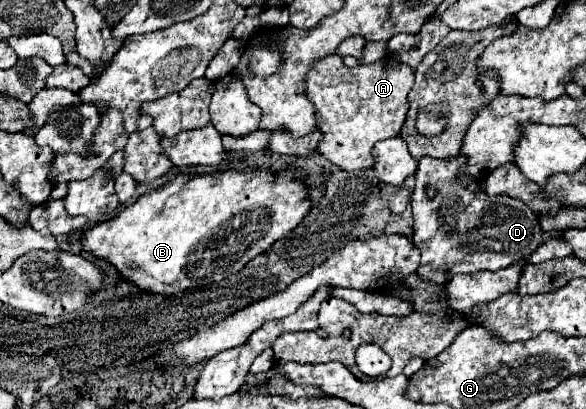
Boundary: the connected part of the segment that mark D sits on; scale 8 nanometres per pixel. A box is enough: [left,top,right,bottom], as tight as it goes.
[411,154,545,284]

